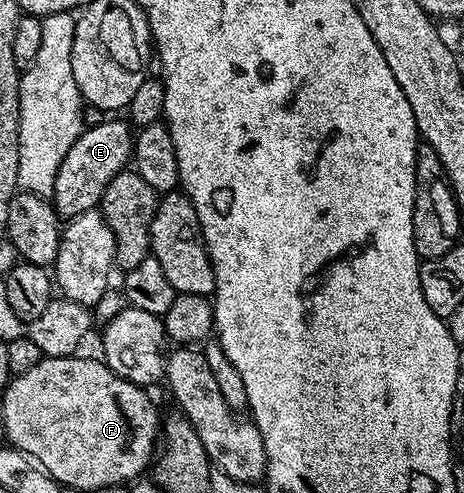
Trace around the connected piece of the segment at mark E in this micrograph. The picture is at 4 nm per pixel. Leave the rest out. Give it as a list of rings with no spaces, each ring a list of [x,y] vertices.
[[[108,117],[101,123],[85,126],[78,141],[70,145],[70,153],[62,157],[62,165],[58,165],[58,177],[54,177],[54,189],[50,196],[50,202],[58,216],[71,217],[93,210],[104,196],[104,190],[110,185],[110,181],[114,181],[118,172],[129,166],[134,131],[121,119]]]

